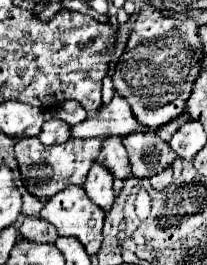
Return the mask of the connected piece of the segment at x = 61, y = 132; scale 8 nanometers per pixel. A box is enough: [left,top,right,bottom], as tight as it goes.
[40,118,70,146]

